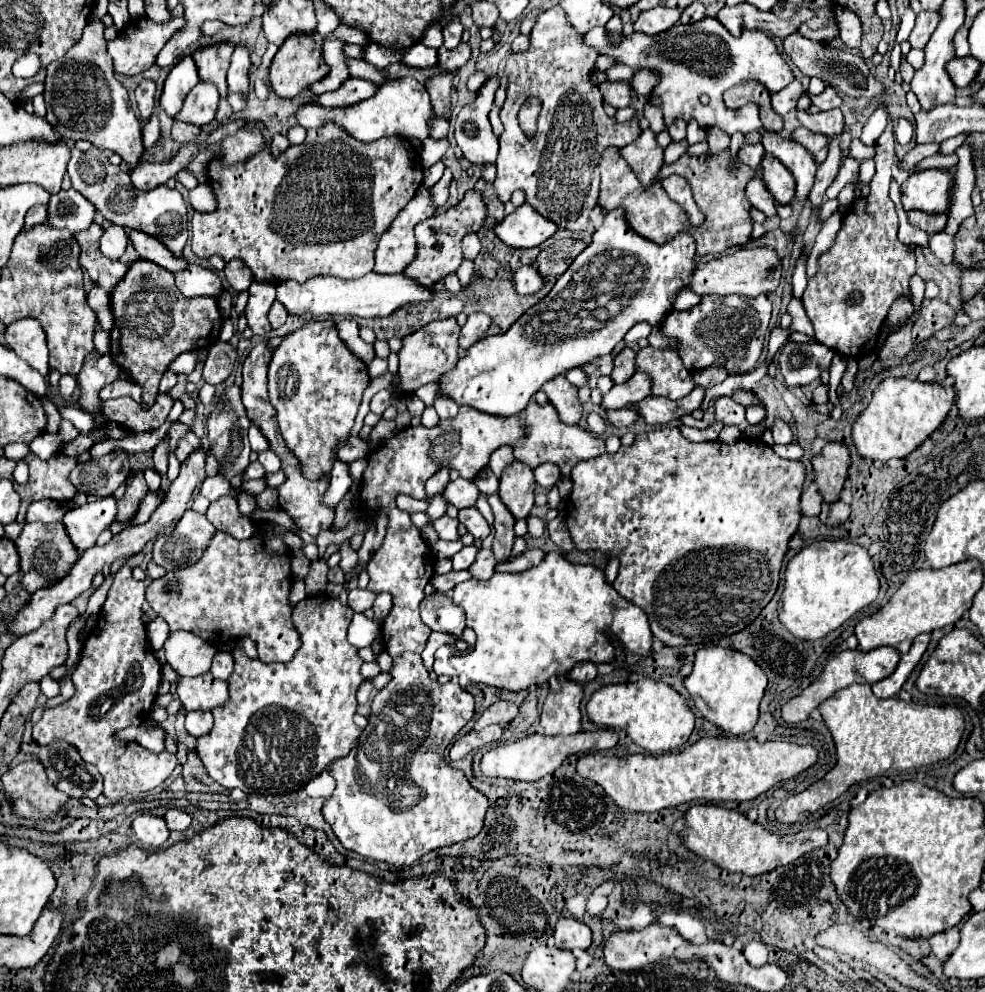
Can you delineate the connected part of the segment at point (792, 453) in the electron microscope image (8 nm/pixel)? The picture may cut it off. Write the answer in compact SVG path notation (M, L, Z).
M789 443L789 445L773 445L773 451L783 457L783 459L801 459L803 457L803 449L797 443Z

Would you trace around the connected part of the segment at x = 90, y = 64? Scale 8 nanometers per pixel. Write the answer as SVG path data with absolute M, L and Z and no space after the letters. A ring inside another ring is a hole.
M91 15L81 41L71 47L63 59L47 65L47 79L43 91L47 103L47 121L67 141L87 139L99 149L119 153L127 163L127 169L131 171L137 167L145 151L141 139L143 125L129 105L129 95L125 87L115 79L113 61L105 49L107 41L103 37L103 31L105 25L101 23L101 19ZM103 111L109 111L105 125Z

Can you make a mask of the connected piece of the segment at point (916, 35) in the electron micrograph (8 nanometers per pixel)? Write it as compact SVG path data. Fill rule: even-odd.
M940 9L934 11L921 10L916 17L916 23L911 31L911 37L909 37L911 47L924 49L937 27L939 20Z

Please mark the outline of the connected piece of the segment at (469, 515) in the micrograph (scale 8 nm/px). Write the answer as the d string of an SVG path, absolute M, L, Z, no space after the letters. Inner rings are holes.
M465 507L459 511L459 521L467 527L467 531L475 537L475 539L485 539L491 533L489 523L481 517L481 513L475 507Z

